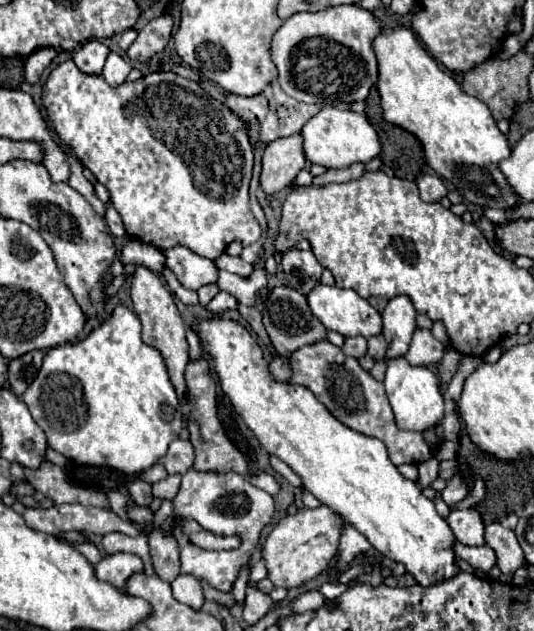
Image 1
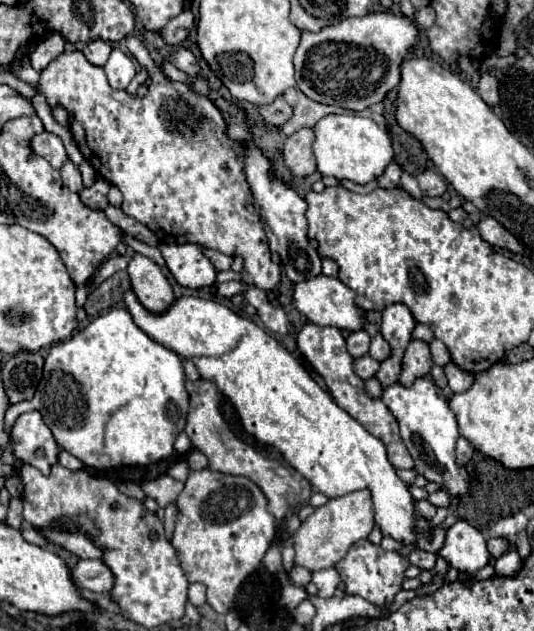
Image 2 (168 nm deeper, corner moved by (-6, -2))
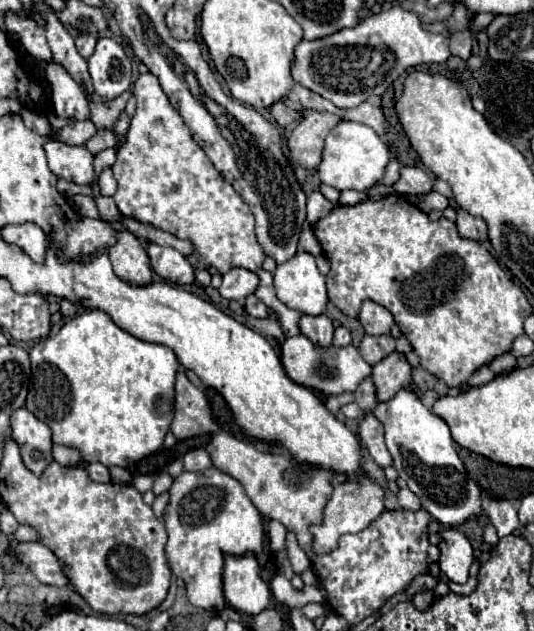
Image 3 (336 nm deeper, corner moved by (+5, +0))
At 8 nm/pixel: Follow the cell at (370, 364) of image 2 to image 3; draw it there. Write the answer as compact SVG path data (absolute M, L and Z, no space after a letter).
M304 335L286 339L286 343L282 345L282 365L288 373L288 377L292 377L292 381L296 381L304 387L312 387L324 395L340 395L346 391L354 393L356 387L372 371L372 367L364 361L364 357L358 353L358 349L354 345L320 347L320 345L314 345Z

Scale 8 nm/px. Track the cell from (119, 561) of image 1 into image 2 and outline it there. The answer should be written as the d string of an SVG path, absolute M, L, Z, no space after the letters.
M81 559L77 567L71 571L71 575L79 587L101 595L111 595L115 577L113 577L113 571L101 559L99 561Z

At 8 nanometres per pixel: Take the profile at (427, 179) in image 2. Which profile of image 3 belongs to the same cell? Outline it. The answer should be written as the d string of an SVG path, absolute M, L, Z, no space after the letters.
M404 166L400 181L394 185L394 189L400 195L414 193L420 197L420 195L426 195L432 191L432 179L424 169L420 169L418 166Z

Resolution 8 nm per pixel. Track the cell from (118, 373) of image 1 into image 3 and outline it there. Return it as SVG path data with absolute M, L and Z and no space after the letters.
M92 309L92 311L82 311L80 315L76 315L70 321L66 321L56 335L38 341L32 347L32 351L30 351L30 361L32 361L32 371L40 371L40 379L34 385L34 391L30 391L30 395L26 399L26 409L32 411L36 417L40 417L40 421L44 421L52 429L52 441L54 443L76 447L76 449L80 449L80 453L82 453L86 463L98 461L98 463L102 463L106 467L114 467L114 465L124 467L130 461L136 463L136 461L152 455L152 453L156 453L162 447L162 441L164 441L164 437L166 437L166 433L170 429L172 417L174 417L174 379L176 379L176 371L178 371L178 359L176 359L176 355L174 355L174 351L170 347L158 345L158 343L140 341L134 335L126 333L124 329L120 329L104 311Z

